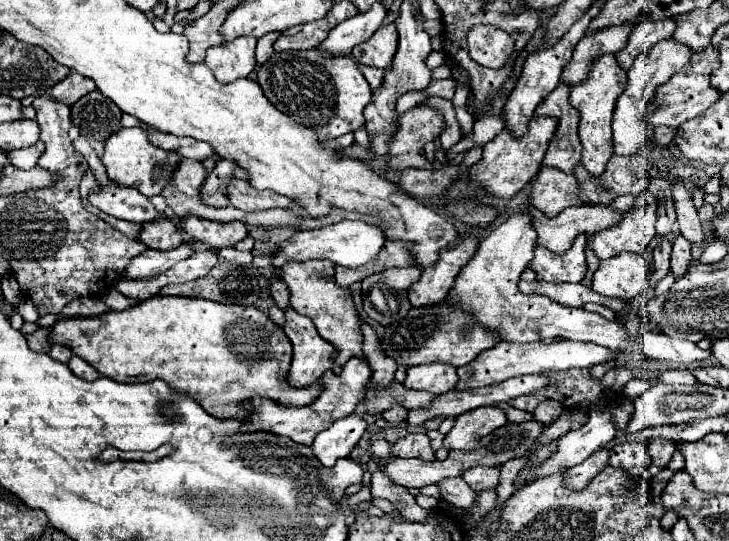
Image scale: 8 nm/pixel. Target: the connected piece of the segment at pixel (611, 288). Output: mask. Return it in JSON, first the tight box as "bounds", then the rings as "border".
{"bounds":[591,253,649,299],"border":[[[621,253],[617,257],[601,259],[593,273],[591,289],[605,297],[633,299],[643,293],[649,281],[649,263],[641,253]]]}

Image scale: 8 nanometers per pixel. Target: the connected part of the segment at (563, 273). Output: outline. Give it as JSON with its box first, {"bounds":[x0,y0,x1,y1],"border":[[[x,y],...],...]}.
{"bounds":[527,235,587,283],"border":[[[577,235],[571,249],[557,255],[547,247],[535,245],[535,257],[527,265],[537,273],[537,279],[553,283],[579,283],[587,273],[585,263],[585,235]]]}

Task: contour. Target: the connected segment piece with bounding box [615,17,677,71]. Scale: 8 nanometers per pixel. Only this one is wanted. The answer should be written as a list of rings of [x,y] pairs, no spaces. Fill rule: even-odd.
[[[671,17],[669,19],[657,19],[657,21],[645,19],[637,27],[633,27],[633,33],[629,35],[629,41],[627,41],[625,49],[621,49],[615,55],[617,63],[621,65],[621,69],[629,71],[629,67],[633,65],[637,55],[649,51],[661,39],[669,39],[673,35],[675,27],[677,27],[677,23]]]

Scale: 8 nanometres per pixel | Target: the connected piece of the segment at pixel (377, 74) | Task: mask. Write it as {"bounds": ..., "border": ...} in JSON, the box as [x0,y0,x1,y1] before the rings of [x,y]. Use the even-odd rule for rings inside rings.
{"bounds":[361,65,383,89],"border":[[[361,65],[361,73],[365,75],[365,79],[367,79],[367,83],[371,85],[371,89],[381,87],[381,83],[383,83],[383,69],[369,67],[369,65]]]}

